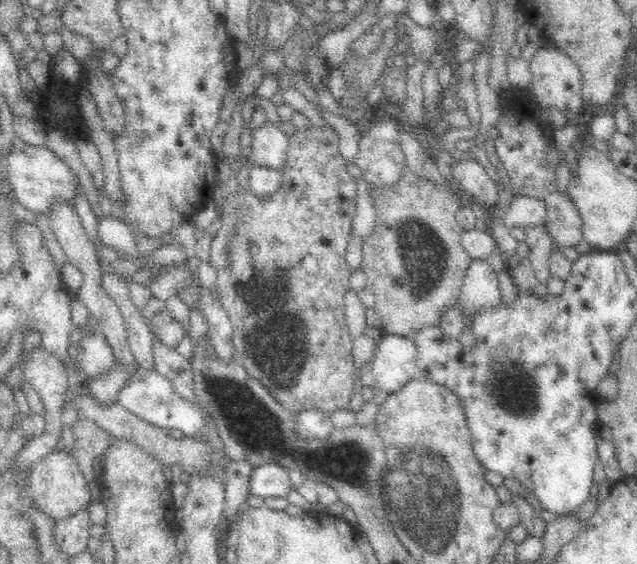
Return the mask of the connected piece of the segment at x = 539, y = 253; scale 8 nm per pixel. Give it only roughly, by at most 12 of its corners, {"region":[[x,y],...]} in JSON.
{"region":[[545,226],[525,228],[537,285],[546,286],[554,244]]}

